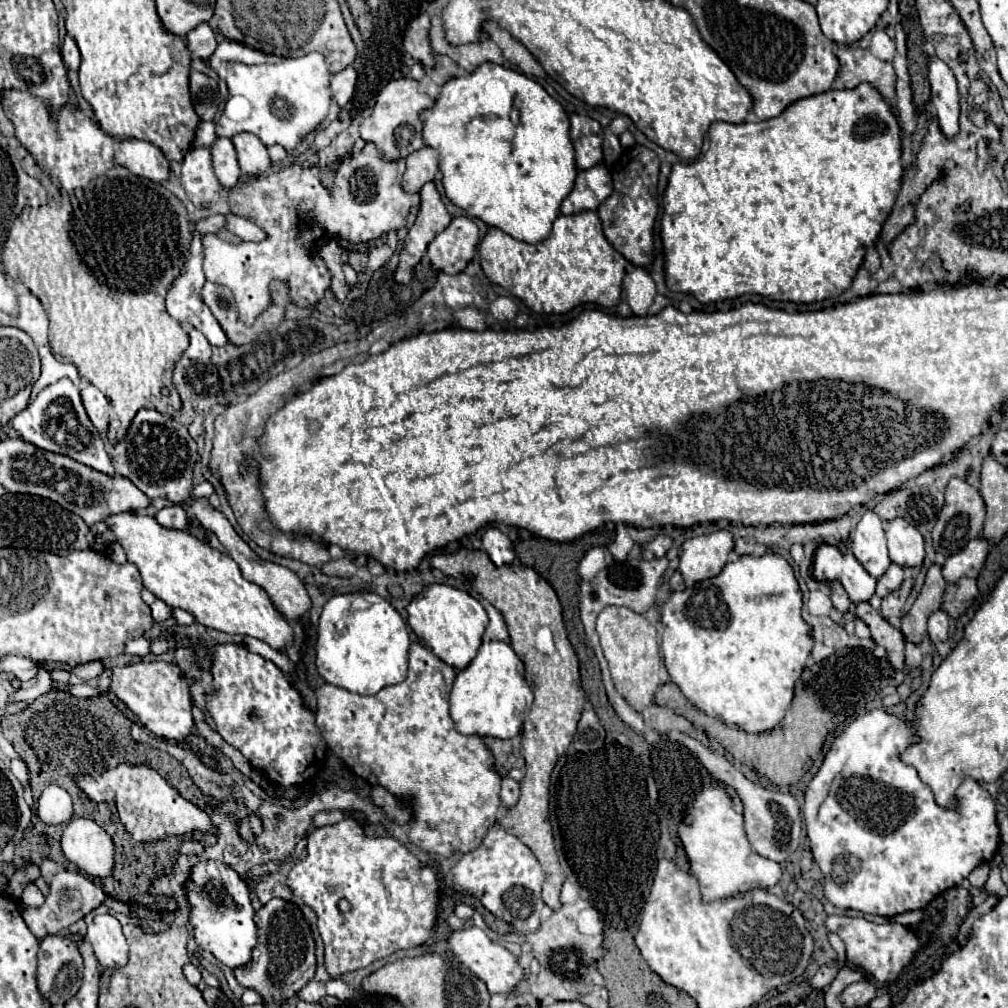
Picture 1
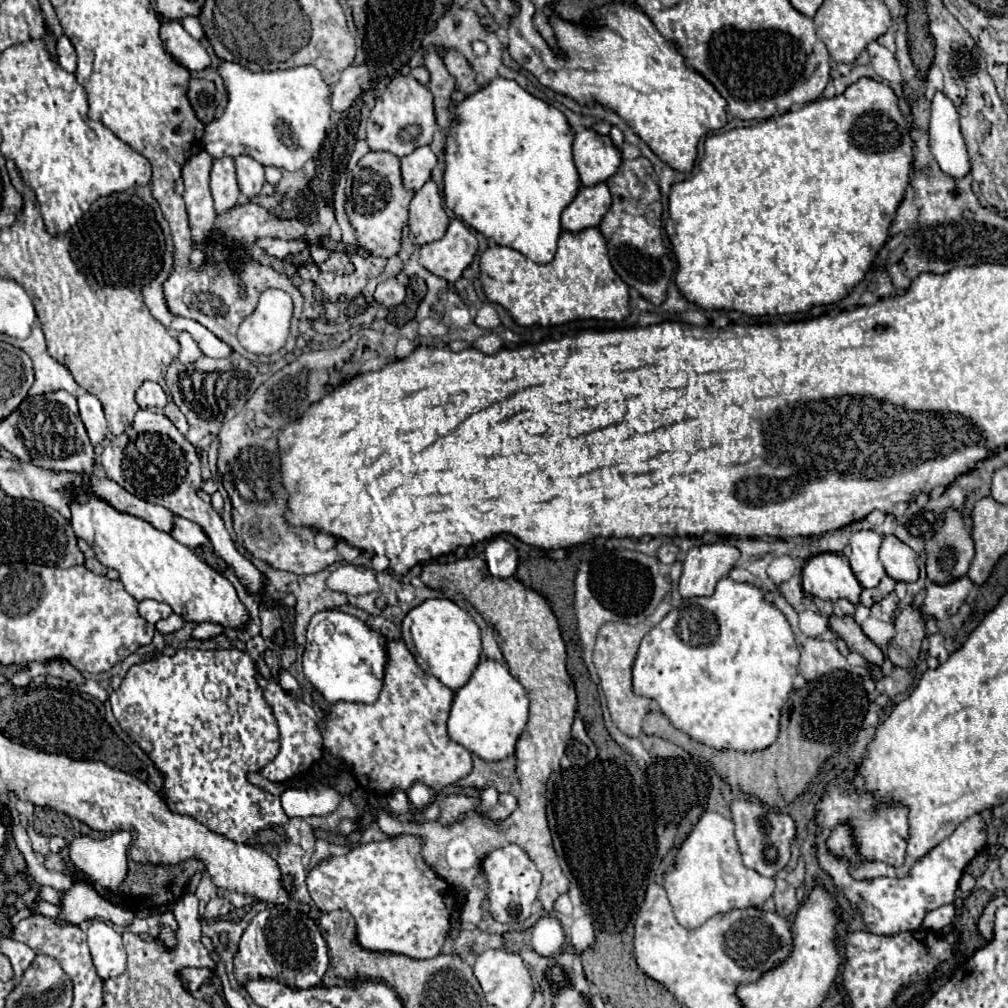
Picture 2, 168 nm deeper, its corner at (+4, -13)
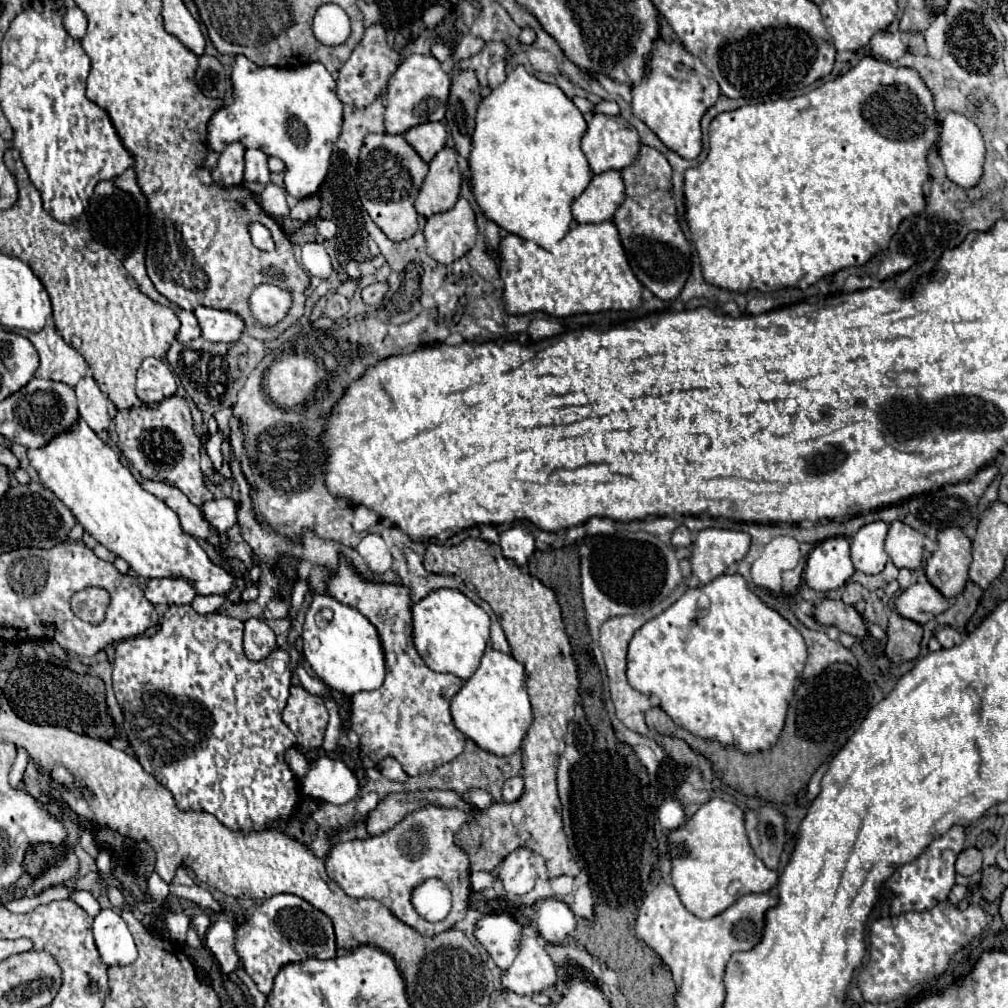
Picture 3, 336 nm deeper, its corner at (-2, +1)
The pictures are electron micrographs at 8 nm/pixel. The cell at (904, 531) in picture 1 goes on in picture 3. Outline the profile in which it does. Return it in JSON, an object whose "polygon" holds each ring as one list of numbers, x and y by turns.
{"polygon":[[893,522,885,540,885,552,897,568,917,570,923,560,923,534,903,522]]}

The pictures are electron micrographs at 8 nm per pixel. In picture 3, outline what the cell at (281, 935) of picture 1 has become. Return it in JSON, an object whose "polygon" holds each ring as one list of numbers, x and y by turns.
{"polygon":[[277,894,267,898,253,916,235,932,235,950,243,962,245,972,253,978,263,994,271,992,273,978,279,968,307,958,329,960,335,958,335,934,329,916,295,894]]}

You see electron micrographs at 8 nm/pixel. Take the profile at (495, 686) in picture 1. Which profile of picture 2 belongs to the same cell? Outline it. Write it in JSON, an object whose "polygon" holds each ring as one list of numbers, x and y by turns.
{"polygon":[[481,660,471,680,455,692,447,734,485,762,499,762,515,752,515,742,527,724,529,700,523,686,509,674,505,664]]}

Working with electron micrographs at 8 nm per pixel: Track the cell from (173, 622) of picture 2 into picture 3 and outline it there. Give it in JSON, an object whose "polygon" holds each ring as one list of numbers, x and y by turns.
{"polygon":[[213,594,213,596,199,596,199,598,195,598,195,600,191,602,191,606,193,606,193,610,199,612,199,614,211,614,211,612,219,610,219,608,223,606,223,602,225,602,223,596]]}

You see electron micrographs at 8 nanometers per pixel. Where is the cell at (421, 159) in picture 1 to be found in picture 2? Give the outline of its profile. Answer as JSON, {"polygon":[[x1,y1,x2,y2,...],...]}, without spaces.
{"polygon":[[419,146,411,154,403,156,401,174,405,188,417,192,431,178,431,170,435,164,437,164,437,156,429,146]]}

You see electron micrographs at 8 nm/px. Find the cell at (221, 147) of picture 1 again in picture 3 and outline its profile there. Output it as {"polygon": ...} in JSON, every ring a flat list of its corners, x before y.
{"polygon":[[239,142,229,144,217,160,217,166,211,170,213,180,223,188,233,188,243,184,243,154,245,148]]}

